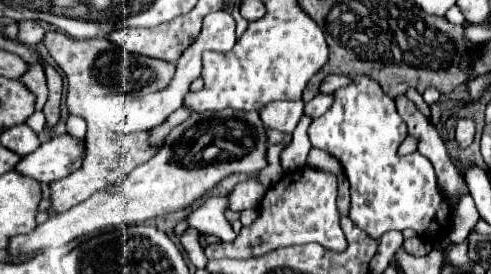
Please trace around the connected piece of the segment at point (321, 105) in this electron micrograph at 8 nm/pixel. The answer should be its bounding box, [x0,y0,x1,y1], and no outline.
[304,94,332,118]

